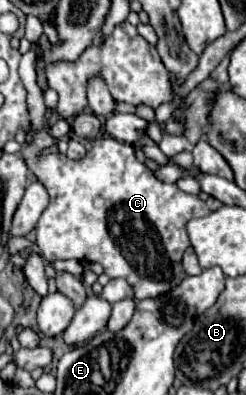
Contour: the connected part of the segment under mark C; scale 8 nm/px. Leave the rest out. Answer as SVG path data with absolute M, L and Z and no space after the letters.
M36 43L28 53L22 55L20 61L20 79L26 87L26 101L28 101L28 117L30 117L30 133L32 141L22 145L22 157L30 169L30 173L46 187L50 195L50 203L40 215L40 221L36 225L36 245L40 247L40 253L52 263L56 259L78 259L82 263L100 263L104 267L104 273L110 277L122 277L126 279L136 299L156 299L174 287L178 287L186 273L182 269L182 255L188 249L188 233L184 225L190 219L204 217L210 213L206 203L198 195L190 195L178 189L178 185L162 183L154 177L154 173L140 163L134 157L134 147L128 143L120 143L112 137L94 139L94 147L86 153L84 159L72 161L66 155L42 155L42 149L54 145L54 137L48 131L48 119L46 119L46 103L42 97L42 89L36 85Z

